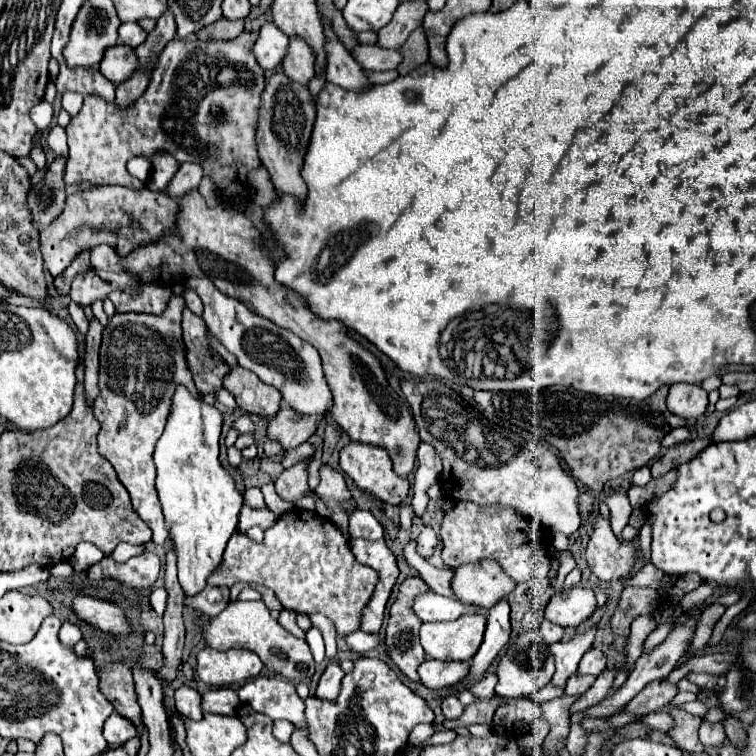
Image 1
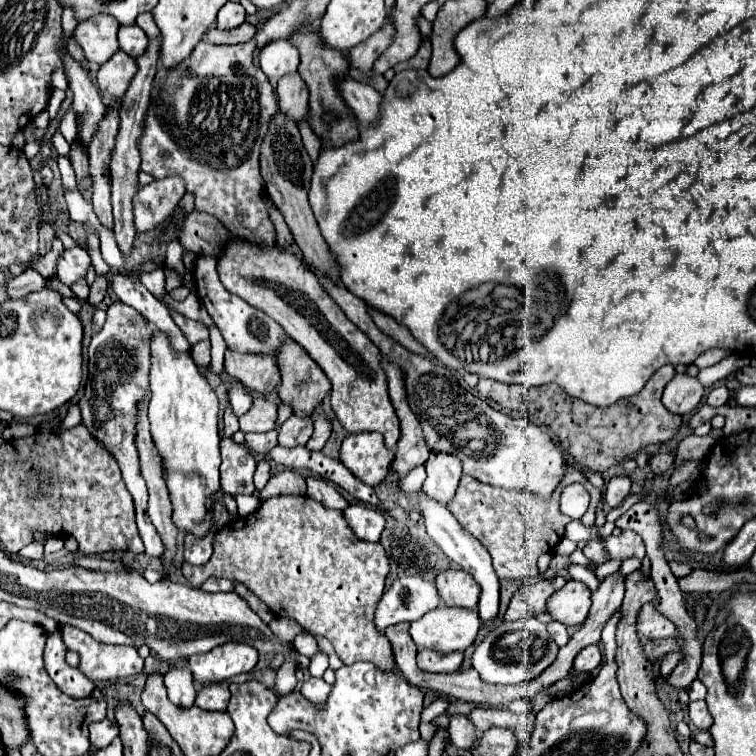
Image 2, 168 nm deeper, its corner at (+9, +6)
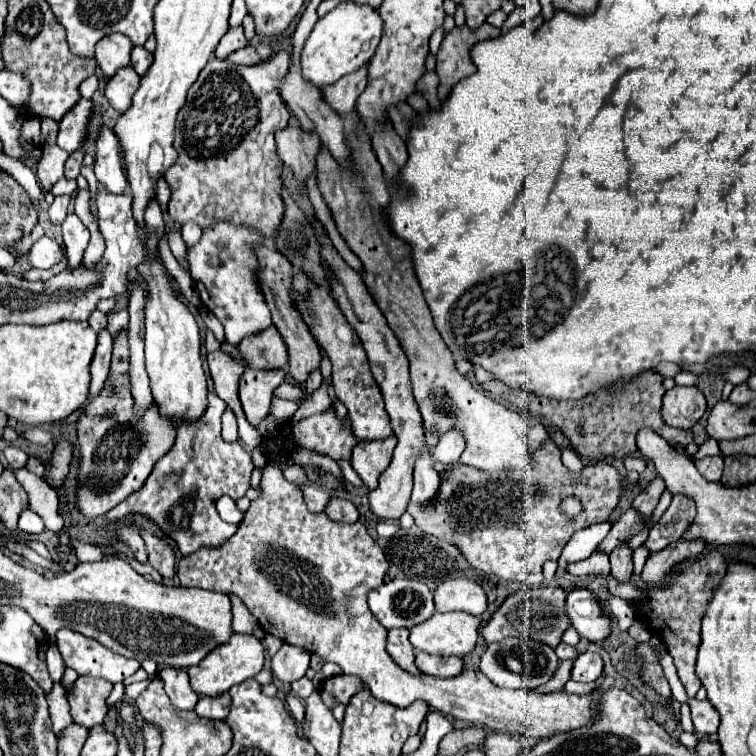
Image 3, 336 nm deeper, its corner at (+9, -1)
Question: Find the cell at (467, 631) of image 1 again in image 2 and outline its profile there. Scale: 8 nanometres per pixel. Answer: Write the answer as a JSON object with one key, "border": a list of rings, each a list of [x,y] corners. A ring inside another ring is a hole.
{"border":[[[440,605],[410,623],[410,635],[418,649],[428,647],[442,653],[468,649],[476,639],[478,629],[480,617],[476,611],[452,609],[446,605]]]}

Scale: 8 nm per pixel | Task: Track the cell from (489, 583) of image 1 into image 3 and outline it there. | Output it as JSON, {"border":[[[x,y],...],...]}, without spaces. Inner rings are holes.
{"border":[[[452,578],[442,582],[434,592],[434,602],[438,612],[462,610],[480,616],[486,610],[486,594],[470,578]]]}

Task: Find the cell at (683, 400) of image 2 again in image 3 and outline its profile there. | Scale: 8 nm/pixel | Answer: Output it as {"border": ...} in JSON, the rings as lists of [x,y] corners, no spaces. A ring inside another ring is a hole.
{"border":[[[674,386],[664,394],[662,418],[668,426],[690,430],[704,412],[706,400],[696,386]]]}

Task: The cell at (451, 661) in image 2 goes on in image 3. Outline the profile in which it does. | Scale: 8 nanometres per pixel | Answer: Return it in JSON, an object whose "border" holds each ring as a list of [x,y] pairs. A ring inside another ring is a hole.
{"border":[[[418,652],[416,654],[416,666],[420,668],[420,672],[428,674],[428,676],[438,676],[438,678],[454,678],[460,676],[464,670],[464,660],[460,656],[432,656],[426,652]]]}

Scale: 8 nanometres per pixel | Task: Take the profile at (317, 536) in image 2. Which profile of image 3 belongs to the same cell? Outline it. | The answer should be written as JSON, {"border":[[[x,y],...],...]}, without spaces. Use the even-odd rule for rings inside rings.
{"border":[[[274,466],[264,468],[260,486],[262,496],[250,504],[248,512],[244,514],[244,520],[238,524],[236,534],[226,544],[216,550],[202,548],[200,552],[194,552],[180,560],[178,572],[182,586],[214,592],[234,592],[254,614],[264,632],[270,632],[280,640],[300,646],[308,652],[318,652],[326,662],[338,664],[344,674],[354,674],[362,678],[368,684],[372,696],[400,708],[412,704],[414,700],[424,700],[440,712],[446,712],[468,724],[486,726],[498,732],[522,734],[526,738],[544,738],[562,730],[576,730],[592,720],[594,712],[590,710],[590,706],[596,702],[598,692],[592,692],[588,696],[576,696],[566,692],[536,694],[524,690],[506,690],[494,686],[484,674],[470,670],[464,670],[456,678],[444,680],[432,676],[412,676],[404,672],[386,652],[388,630],[376,622],[366,604],[366,594],[384,582],[384,574],[388,570],[388,562],[378,542],[370,538],[370,534],[360,522],[334,522],[324,512],[310,512],[296,484],[288,482]],[[318,582],[324,586],[330,598],[318,598]]]}

